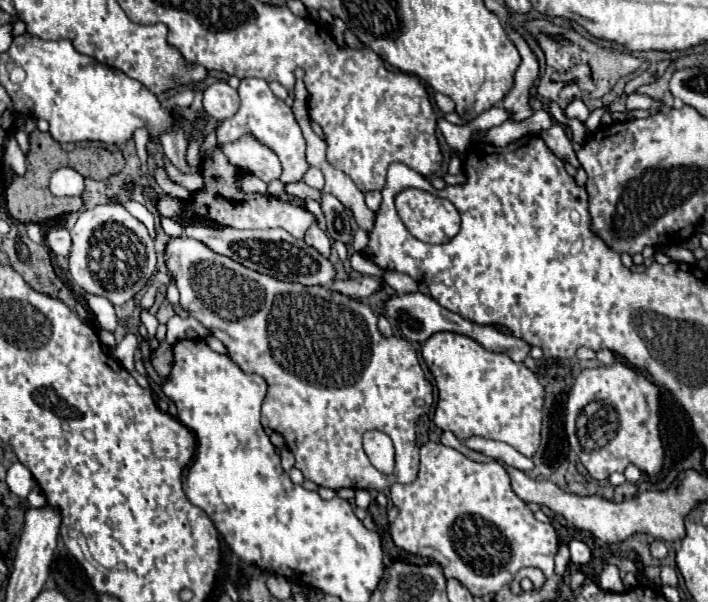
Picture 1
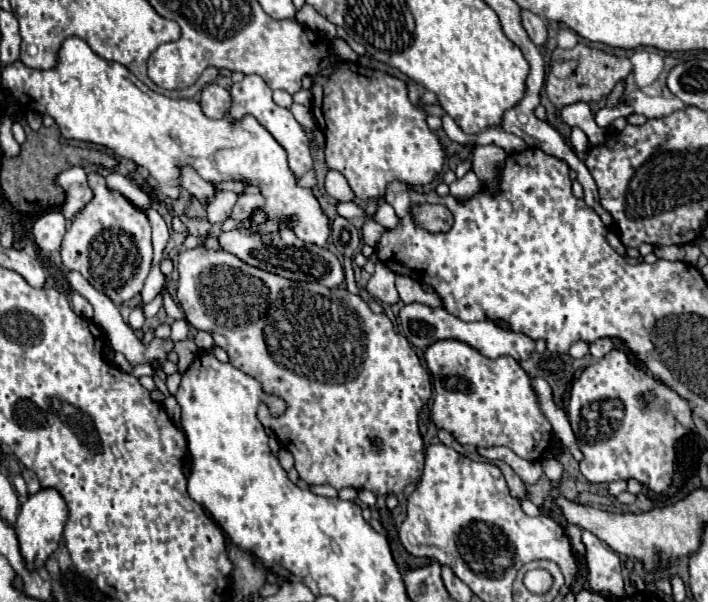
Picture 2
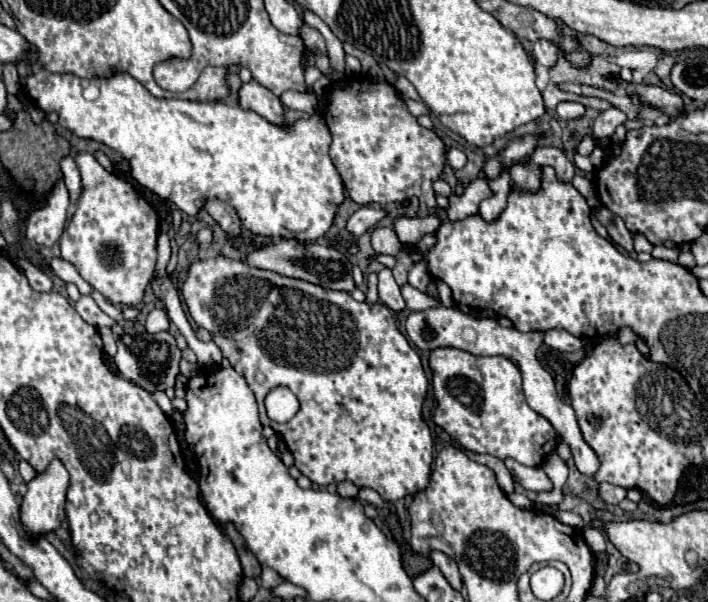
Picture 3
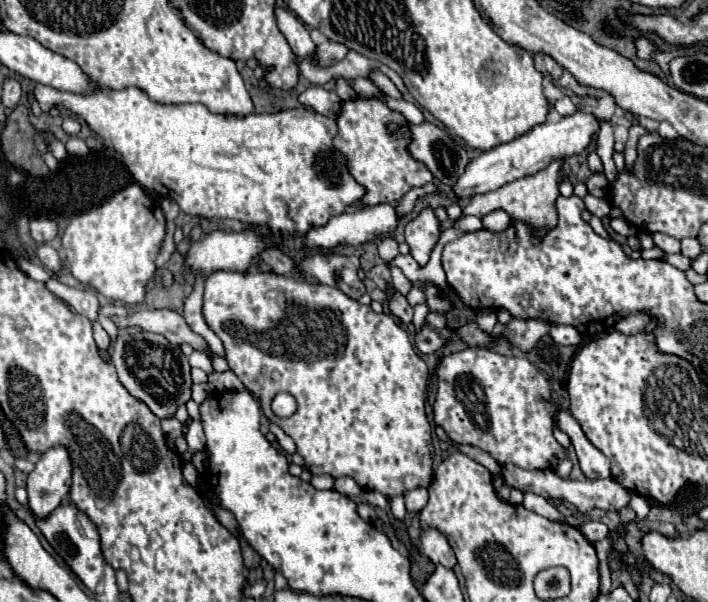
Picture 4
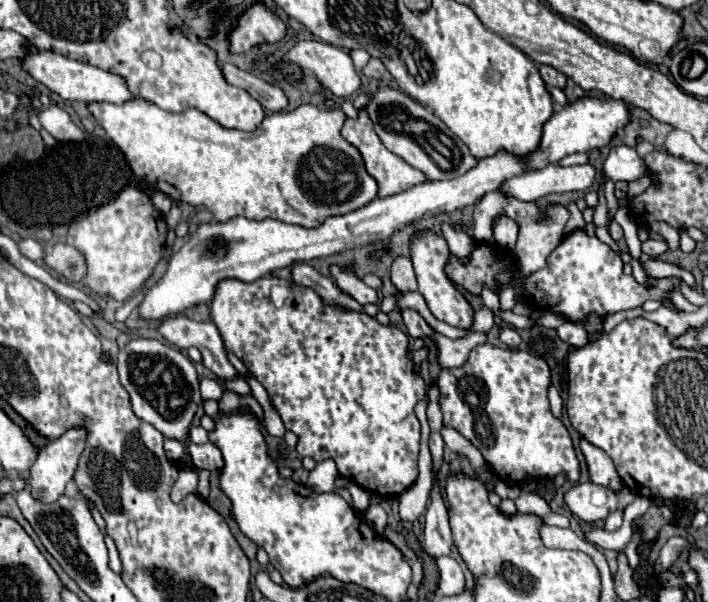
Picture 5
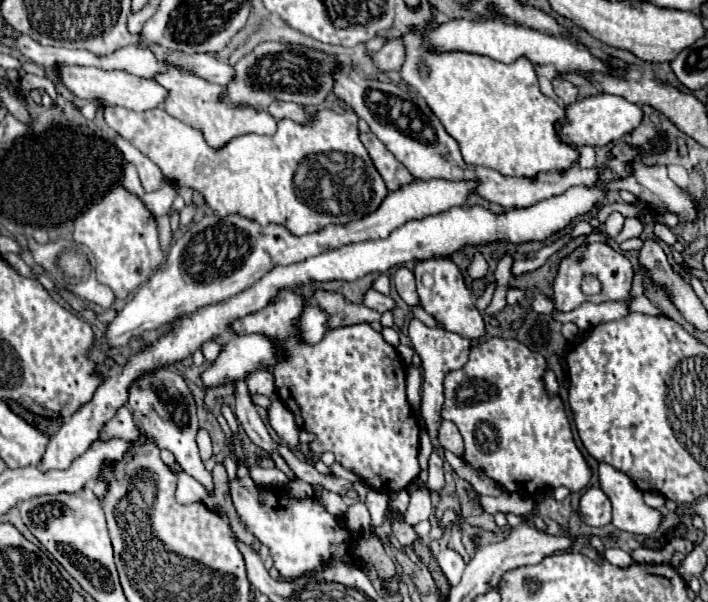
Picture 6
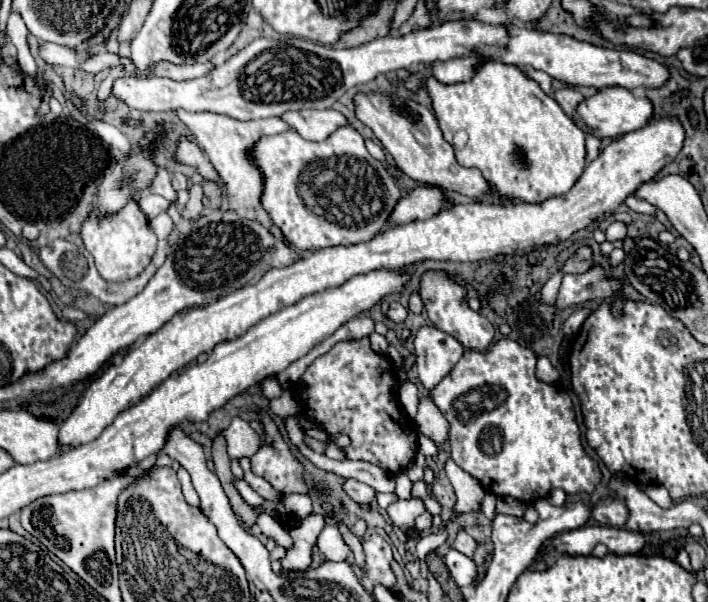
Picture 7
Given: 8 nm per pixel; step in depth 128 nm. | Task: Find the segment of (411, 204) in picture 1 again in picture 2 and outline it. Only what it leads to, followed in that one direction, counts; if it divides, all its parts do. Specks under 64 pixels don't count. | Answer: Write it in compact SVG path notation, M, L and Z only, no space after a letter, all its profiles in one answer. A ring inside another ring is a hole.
M416 204L412 208L412 218L416 226L430 234L448 232L454 224L454 216L444 204Z

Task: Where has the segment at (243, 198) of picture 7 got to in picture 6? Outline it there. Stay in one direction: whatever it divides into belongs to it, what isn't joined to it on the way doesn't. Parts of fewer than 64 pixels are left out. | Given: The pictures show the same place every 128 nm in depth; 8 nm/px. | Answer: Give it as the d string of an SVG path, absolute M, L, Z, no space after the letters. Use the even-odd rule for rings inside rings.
M170 66L166 72L156 74L152 80L158 82L164 90L168 90L168 98L164 100L164 110L182 122L192 124L194 128L200 128L212 148L220 148L228 140L232 140L234 136L240 136L240 134L276 132L276 120L266 110L256 110L250 104L224 102L222 100L222 96L226 94L224 86L210 84L208 80L204 80L188 70Z

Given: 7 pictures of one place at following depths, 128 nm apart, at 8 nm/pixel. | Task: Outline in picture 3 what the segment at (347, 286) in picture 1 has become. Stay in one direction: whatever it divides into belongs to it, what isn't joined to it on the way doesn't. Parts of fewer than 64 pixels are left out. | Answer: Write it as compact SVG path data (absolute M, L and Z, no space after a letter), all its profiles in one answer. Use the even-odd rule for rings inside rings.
M382 268L382 270L380 270L378 294L380 294L380 302L386 304L390 310L394 310L394 312L404 310L406 304L404 304L404 298L402 298L402 294L400 294L400 286L396 284L390 268Z

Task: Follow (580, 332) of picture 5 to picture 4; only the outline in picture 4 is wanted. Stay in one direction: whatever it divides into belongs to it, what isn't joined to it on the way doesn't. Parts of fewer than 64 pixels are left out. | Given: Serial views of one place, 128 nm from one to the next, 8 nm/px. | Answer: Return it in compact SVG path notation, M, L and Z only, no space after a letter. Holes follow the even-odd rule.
M552 326L550 328L550 336L556 344L562 344L562 346L578 346L582 342L582 336L580 332L576 332L576 328L572 326Z

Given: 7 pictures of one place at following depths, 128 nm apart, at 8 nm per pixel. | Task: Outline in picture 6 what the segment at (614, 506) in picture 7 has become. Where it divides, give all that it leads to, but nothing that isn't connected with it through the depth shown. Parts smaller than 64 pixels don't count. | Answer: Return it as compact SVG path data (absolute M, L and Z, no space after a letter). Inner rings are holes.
M588 488L580 496L578 514L588 526L606 526L612 520L612 506L600 488Z

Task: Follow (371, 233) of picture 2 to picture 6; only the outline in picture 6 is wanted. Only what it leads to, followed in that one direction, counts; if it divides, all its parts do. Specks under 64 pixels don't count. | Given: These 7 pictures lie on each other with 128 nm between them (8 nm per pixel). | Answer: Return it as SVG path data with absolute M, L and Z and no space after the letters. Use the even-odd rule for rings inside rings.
M400 266L394 274L394 284L396 290L400 294L400 298L408 304L408 306L416 306L418 304L418 294L416 294L416 282L414 282L414 274L412 270L408 270L406 266Z

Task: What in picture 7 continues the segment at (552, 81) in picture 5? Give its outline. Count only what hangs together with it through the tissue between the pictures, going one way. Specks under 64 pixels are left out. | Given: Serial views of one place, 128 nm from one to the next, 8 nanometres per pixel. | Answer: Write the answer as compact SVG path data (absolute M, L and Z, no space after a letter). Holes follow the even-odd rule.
M564 86L564 88L560 88L560 90L554 92L554 100L562 106L562 110L564 110L568 116L572 116L572 114L576 112L576 106L584 100L584 96L582 96L576 88Z

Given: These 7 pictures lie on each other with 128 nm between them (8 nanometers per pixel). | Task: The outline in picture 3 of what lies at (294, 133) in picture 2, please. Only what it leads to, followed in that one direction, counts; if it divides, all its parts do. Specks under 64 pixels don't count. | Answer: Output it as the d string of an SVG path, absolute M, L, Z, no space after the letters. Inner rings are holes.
M254 78L248 84L240 86L238 104L244 110L252 110L252 112L260 114L264 120L268 120L268 122L272 122L276 126L284 126L286 124L284 106L280 104L278 96L274 96L268 88L258 84Z

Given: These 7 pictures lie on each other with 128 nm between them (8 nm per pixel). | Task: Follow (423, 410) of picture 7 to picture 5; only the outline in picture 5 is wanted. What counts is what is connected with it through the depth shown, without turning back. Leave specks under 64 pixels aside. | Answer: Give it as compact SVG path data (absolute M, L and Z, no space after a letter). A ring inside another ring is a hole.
M442 428L442 438L444 438L444 442L450 450L454 450L460 456L466 456L476 470L486 470L488 468L484 456L480 454L480 450L470 440L460 436L460 432L456 432L452 428Z

